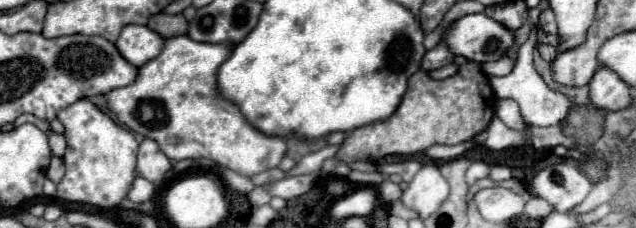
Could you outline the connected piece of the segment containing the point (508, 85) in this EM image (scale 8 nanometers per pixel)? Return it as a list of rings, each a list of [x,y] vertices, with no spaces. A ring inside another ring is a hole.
[[[531,33],[531,37],[519,49],[519,57],[517,57],[517,63],[515,63],[515,69],[507,77],[489,77],[489,83],[491,83],[491,87],[493,87],[497,97],[501,97],[501,99],[509,97],[509,99],[517,101],[525,125],[529,125],[529,127],[533,127],[533,125],[557,125],[567,117],[571,101],[563,93],[551,91],[545,85],[545,81],[541,79],[541,75],[531,67],[535,47],[537,47],[537,37],[535,37],[535,33]]]

